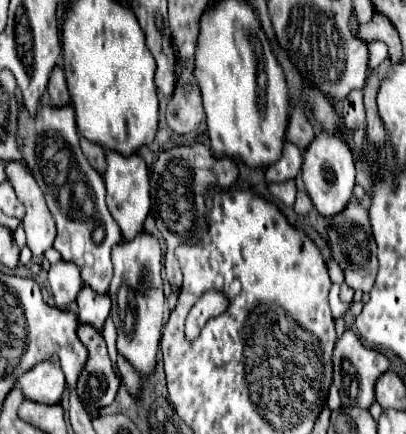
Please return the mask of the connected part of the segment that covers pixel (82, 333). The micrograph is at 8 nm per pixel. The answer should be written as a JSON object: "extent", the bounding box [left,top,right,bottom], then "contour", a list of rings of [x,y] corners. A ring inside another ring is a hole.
{"extent":[77,324,121,412],"contour":[[[89,324],[77,326],[77,338],[85,344],[89,360],[85,362],[85,372],[77,378],[77,394],[89,412],[97,412],[103,406],[109,406],[119,392],[121,378],[113,372],[107,346],[103,336]]]}

